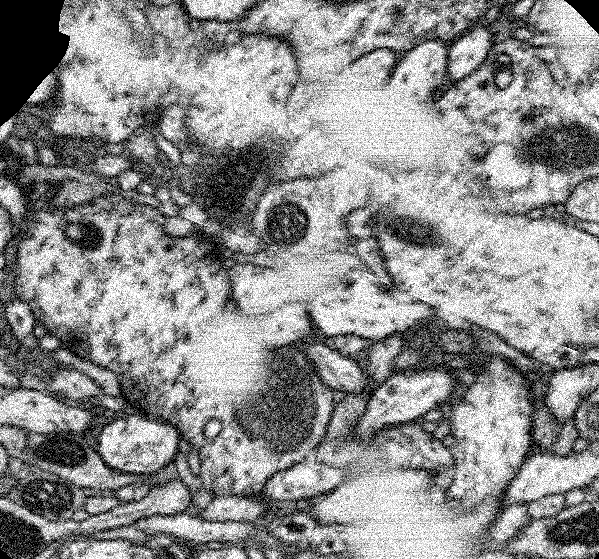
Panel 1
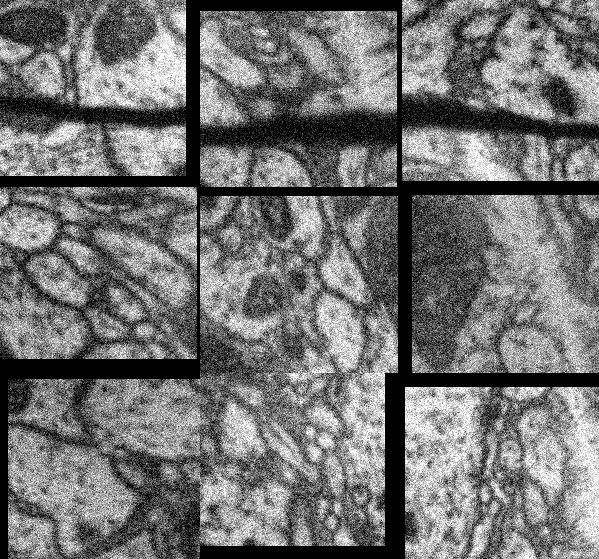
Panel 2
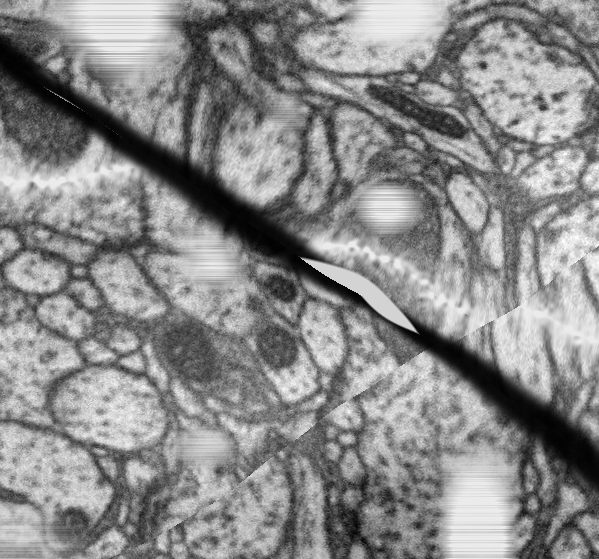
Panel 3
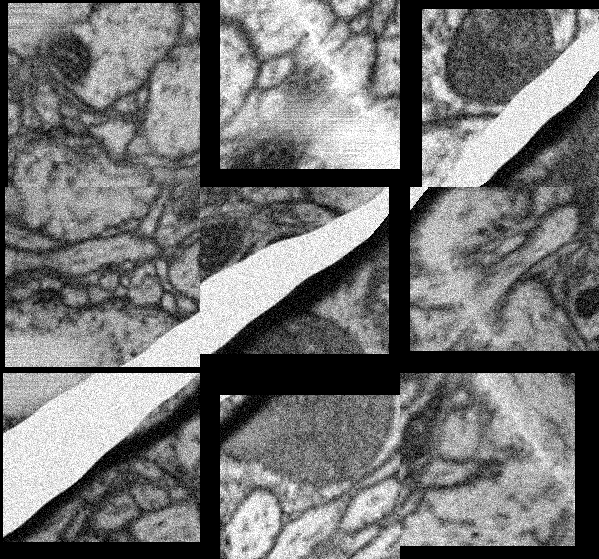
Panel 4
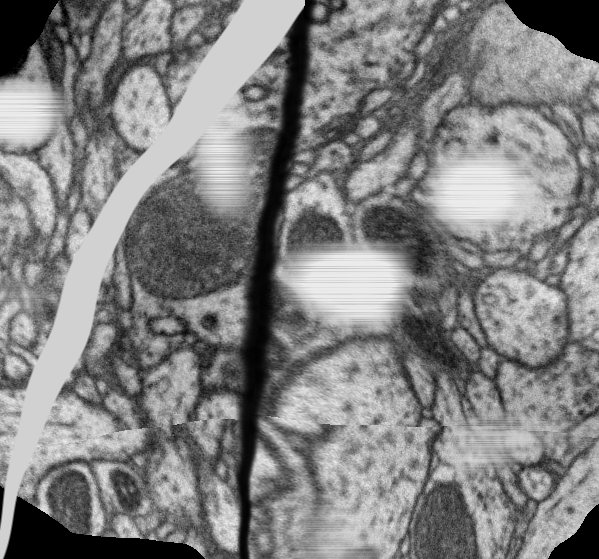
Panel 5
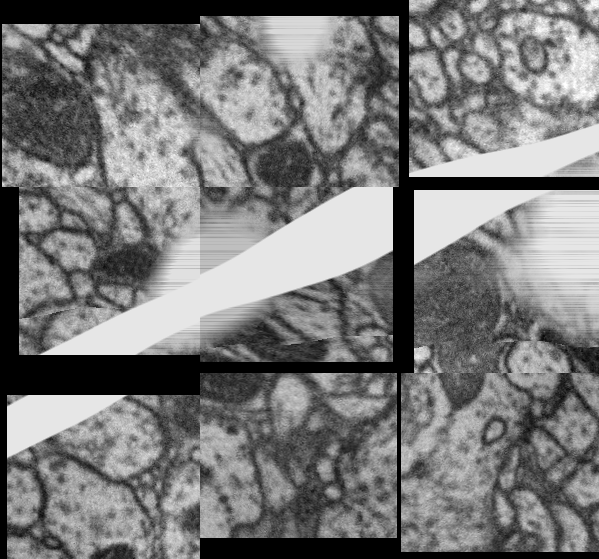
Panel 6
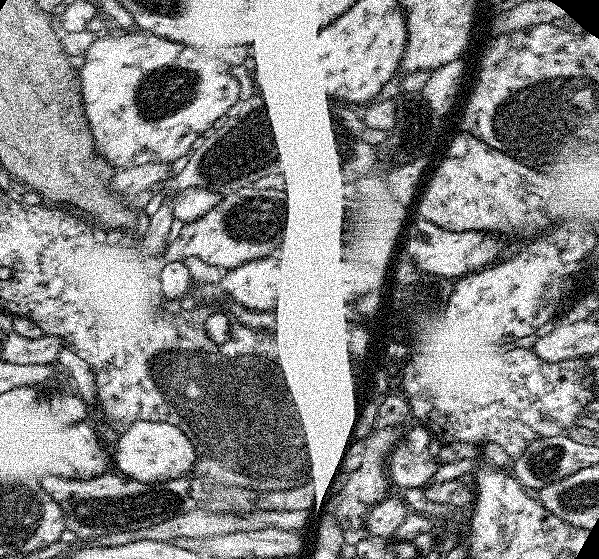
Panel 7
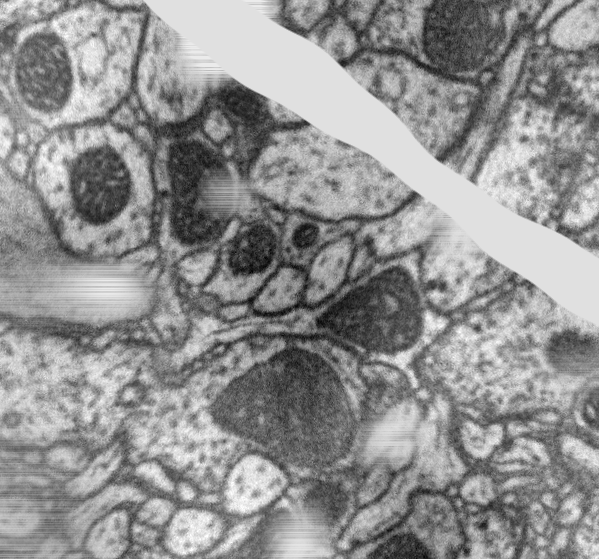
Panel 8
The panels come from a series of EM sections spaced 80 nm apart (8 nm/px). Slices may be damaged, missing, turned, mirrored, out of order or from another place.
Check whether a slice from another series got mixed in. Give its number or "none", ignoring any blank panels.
none

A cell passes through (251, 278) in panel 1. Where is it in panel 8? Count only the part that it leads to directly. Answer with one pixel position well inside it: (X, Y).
(284, 289)

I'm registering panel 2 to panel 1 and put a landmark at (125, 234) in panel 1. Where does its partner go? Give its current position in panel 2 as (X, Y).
(372, 470)

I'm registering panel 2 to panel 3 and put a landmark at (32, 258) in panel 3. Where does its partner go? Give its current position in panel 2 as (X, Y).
(12, 212)

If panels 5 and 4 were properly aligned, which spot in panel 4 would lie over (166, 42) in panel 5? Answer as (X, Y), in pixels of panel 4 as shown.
(184, 503)

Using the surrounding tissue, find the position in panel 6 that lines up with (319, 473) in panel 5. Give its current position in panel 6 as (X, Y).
(196, 113)

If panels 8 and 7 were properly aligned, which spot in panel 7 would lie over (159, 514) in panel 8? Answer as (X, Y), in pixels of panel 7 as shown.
(70, 419)

